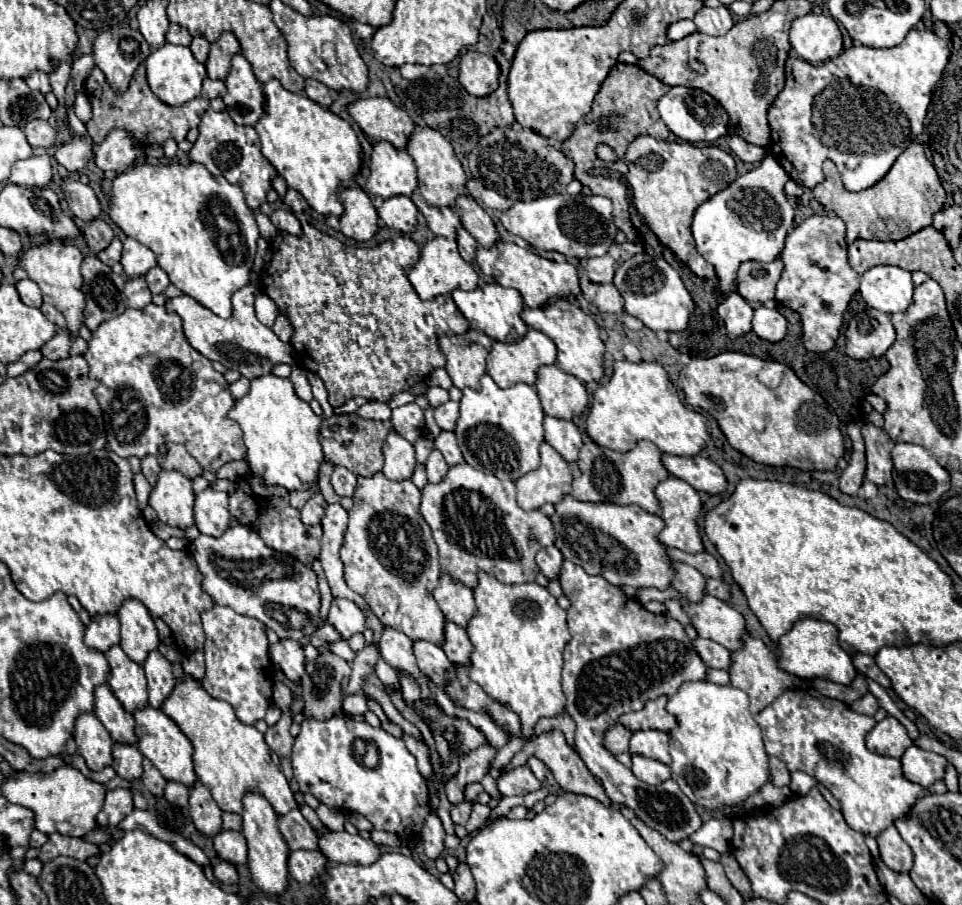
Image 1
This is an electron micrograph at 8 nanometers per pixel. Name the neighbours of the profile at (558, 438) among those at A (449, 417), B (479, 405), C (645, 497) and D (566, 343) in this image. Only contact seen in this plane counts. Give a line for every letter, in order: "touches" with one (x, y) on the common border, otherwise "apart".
A: apart
B: touches (543, 428)
C: touches (578, 452)
D: apart

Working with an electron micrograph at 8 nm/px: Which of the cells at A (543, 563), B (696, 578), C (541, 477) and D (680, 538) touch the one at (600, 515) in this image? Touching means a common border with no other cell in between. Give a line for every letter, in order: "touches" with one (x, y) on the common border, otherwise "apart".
A: touches (559, 551)
B: touches (673, 572)
C: touches (562, 497)
D: touches (660, 531)

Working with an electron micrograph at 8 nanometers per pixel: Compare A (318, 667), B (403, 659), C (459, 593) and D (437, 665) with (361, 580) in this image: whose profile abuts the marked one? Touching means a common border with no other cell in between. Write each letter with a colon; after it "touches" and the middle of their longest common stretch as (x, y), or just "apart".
A: apart
B: touches (399, 631)
C: touches (435, 599)
D: touches (428, 640)

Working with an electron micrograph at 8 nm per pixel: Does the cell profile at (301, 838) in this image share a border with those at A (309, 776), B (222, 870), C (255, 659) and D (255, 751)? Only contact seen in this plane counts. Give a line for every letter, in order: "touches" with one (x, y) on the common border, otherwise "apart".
A: apart
B: apart
C: apart
D: touches (288, 811)

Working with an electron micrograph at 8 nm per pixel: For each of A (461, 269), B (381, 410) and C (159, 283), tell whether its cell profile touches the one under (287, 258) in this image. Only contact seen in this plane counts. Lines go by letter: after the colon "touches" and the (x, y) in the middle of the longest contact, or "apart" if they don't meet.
A: touches (413, 286)
B: touches (378, 401)
C: apart

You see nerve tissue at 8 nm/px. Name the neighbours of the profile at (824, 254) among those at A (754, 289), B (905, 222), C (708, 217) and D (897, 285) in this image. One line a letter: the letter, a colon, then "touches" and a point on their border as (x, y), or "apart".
A: touches (779, 278)
B: touches (844, 227)
C: touches (785, 240)
D: touches (860, 282)

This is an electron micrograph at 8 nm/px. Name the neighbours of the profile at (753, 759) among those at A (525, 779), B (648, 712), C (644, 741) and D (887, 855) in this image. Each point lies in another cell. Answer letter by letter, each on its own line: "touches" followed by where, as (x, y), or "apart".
A: apart
B: touches (671, 715)
C: touches (668, 748)
D: apart

